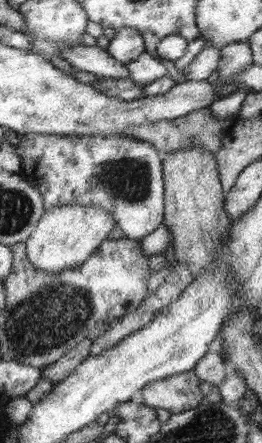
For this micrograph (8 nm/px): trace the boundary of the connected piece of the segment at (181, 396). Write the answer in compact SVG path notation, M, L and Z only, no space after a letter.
M194 369L189 370L148 384L141 390L141 398L148 407L166 409L172 414L190 411L205 397L200 391L200 381Z

